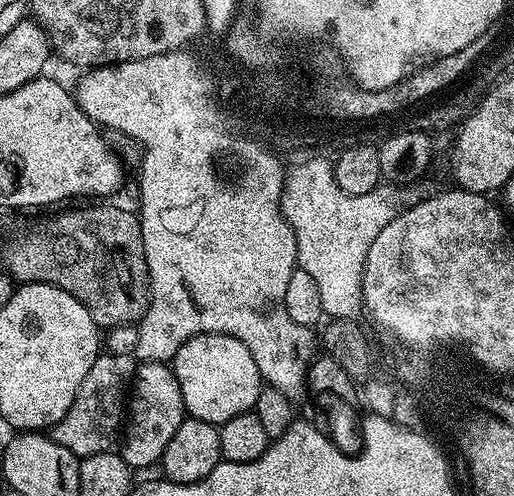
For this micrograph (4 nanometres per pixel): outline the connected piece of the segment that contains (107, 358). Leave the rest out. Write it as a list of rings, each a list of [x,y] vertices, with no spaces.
[[[111,355],[97,356],[94,366],[90,366],[90,374],[82,378],[82,386],[78,386],[78,394],[70,410],[66,410],[66,418],[62,418],[62,422],[58,422],[50,429],[52,440],[58,442],[58,446],[66,446],[66,450],[70,450],[78,458],[109,451],[121,435],[122,421],[126,416],[126,380],[120,377],[115,363],[117,364],[117,361]]]

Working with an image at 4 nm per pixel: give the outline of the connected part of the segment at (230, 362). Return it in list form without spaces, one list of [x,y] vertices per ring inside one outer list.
[[[202,334],[192,336],[170,361],[176,376],[178,390],[182,390],[185,413],[193,420],[205,420],[222,425],[230,418],[256,407],[256,399],[262,387],[260,371],[250,358],[250,350],[233,336]]]

